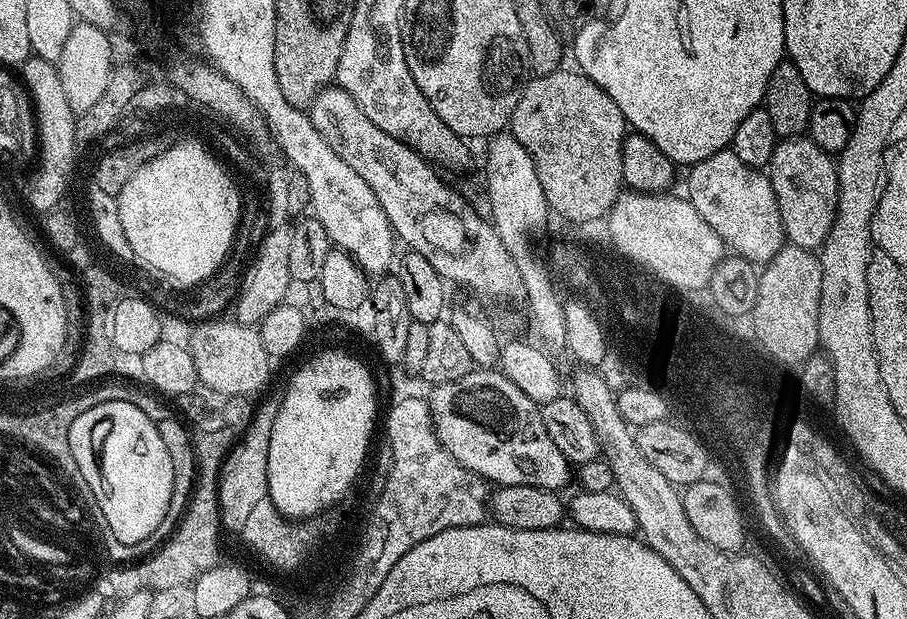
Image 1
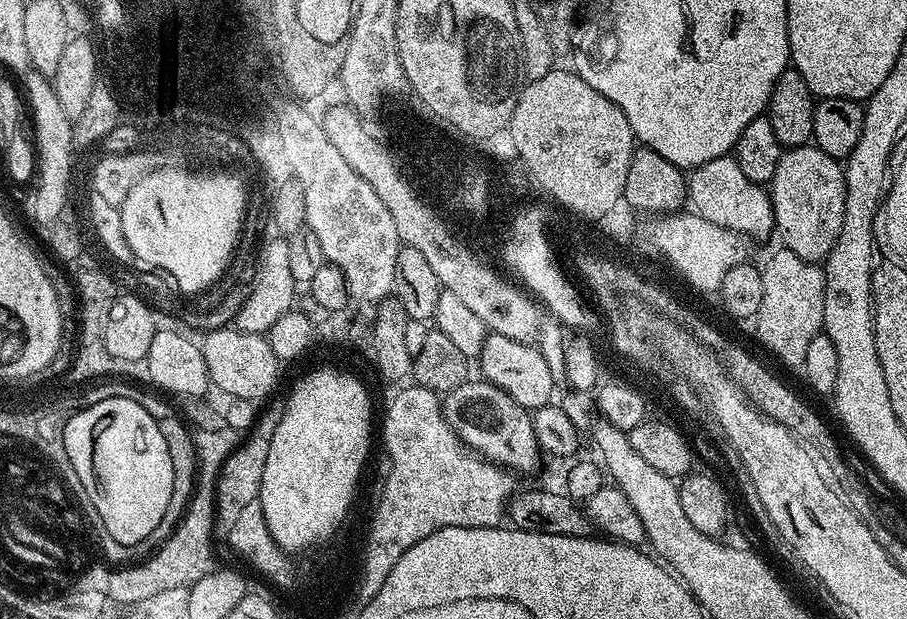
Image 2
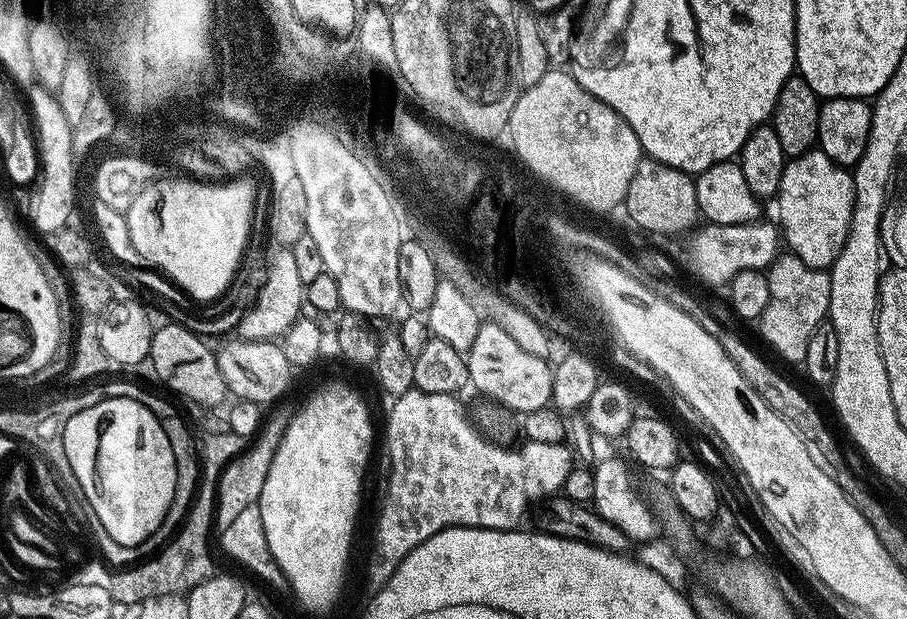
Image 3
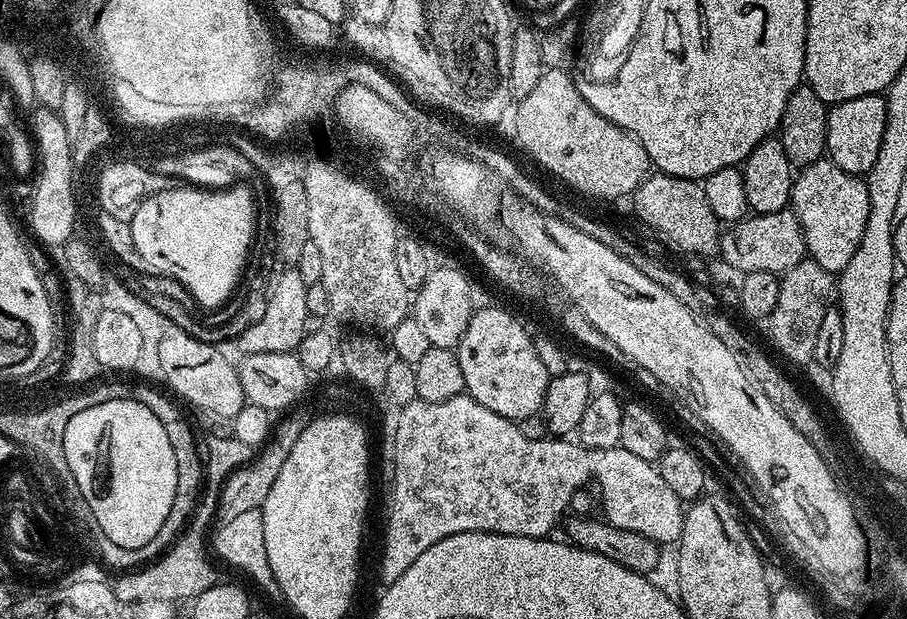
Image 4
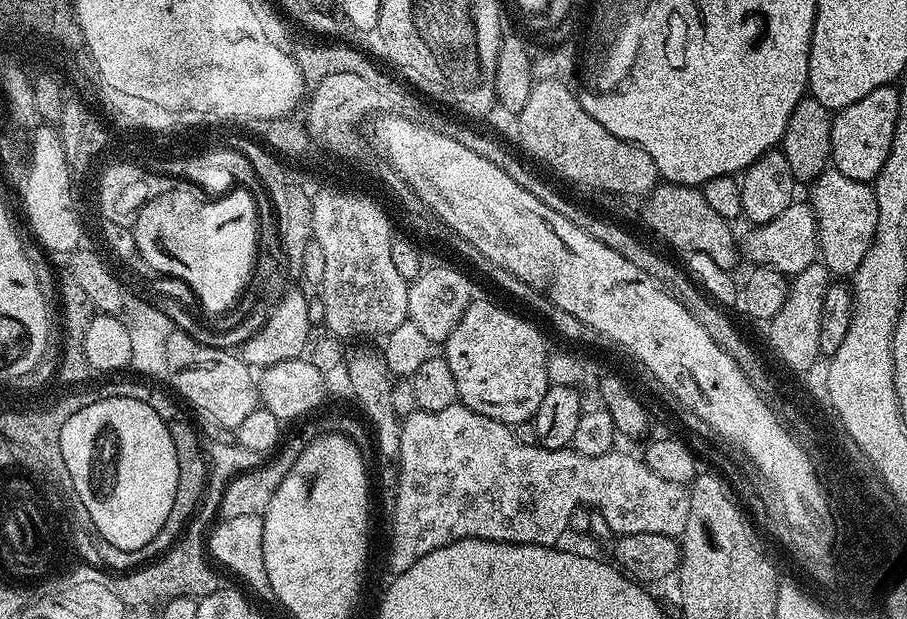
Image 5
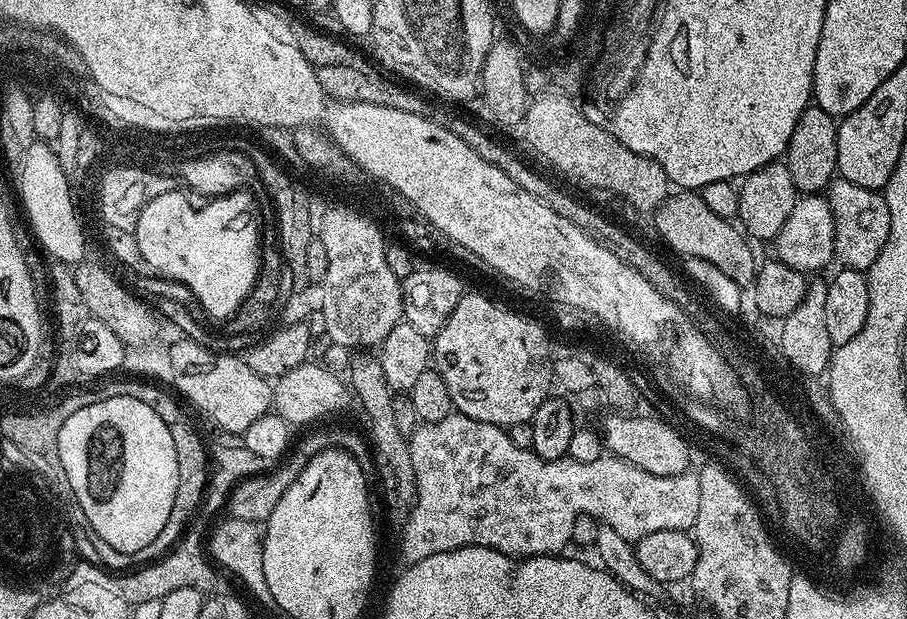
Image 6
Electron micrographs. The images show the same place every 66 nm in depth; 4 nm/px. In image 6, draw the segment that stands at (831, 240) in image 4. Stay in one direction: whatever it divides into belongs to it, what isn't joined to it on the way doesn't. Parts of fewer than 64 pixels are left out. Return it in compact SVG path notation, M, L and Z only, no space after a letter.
M843 178L833 179L826 199L836 219L836 256L845 268L867 270L888 243L891 232L890 210L875 188L863 188Z

